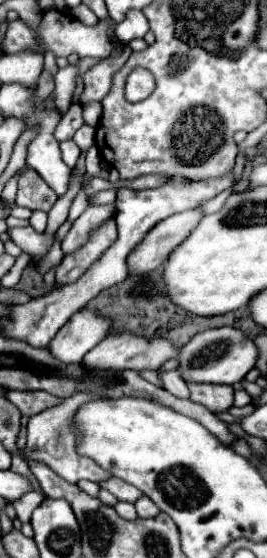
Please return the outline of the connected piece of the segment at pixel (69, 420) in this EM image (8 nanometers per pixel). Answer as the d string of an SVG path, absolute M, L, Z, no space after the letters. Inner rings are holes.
M79 392L79 394L73 394L69 398L65 398L61 404L53 406L53 408L47 408L45 412L39 412L35 414L29 424L27 424L27 448L25 448L25 454L33 460L41 460L45 462L49 468L53 468L53 472L57 472L61 478L65 478L67 482L71 484L77 484L79 480L91 480L91 482L101 482L101 480L109 480L111 476L99 466L95 464L95 460L89 460L87 456L79 456L77 454L77 436L75 436L75 414L77 410L91 402L91 400L101 400L105 396L101 394L85 394L85 392Z

